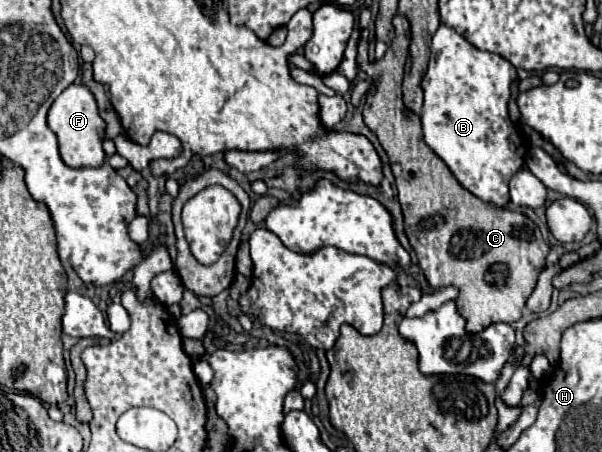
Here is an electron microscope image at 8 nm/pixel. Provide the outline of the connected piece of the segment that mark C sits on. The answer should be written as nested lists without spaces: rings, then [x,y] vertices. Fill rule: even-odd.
[[[395,31],[395,39],[389,45],[385,57],[375,63],[375,73],[373,73],[373,93],[375,95],[373,95],[373,101],[369,101],[371,95],[367,95],[367,103],[363,109],[365,125],[379,137],[383,149],[389,155],[391,169],[393,169],[393,175],[397,181],[399,203],[403,209],[405,223],[409,225],[409,227],[405,225],[405,235],[409,237],[409,243],[417,255],[417,261],[427,251],[425,262],[419,261],[419,268],[427,279],[427,283],[431,287],[453,285],[459,289],[459,299],[455,303],[457,303],[457,311],[467,321],[465,329],[469,333],[479,333],[497,321],[515,323],[521,319],[521,311],[525,307],[527,297],[531,295],[531,291],[537,285],[539,273],[547,267],[549,244],[543,241],[539,227],[527,215],[523,215],[519,211],[511,211],[509,207],[495,207],[491,203],[481,201],[473,193],[469,193],[455,179],[451,169],[445,163],[441,163],[439,157],[425,145],[420,117],[411,113],[405,105],[401,105],[401,101],[397,101],[397,105],[389,105],[389,107],[393,107],[393,111],[387,111],[387,113],[381,111],[379,97],[401,97],[399,91],[401,91],[403,69],[407,63],[407,53],[409,53],[409,41],[411,41],[411,31]]]

